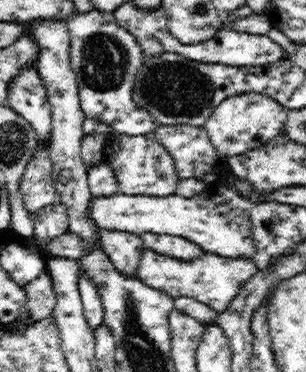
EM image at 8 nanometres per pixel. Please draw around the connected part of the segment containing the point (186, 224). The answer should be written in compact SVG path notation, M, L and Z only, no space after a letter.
M210 183L206 191L201 192L200 195L192 196L190 199L176 194L162 197L120 193L103 198L92 196L89 211L91 219L95 220L95 226L99 227L100 231L104 229L127 231L139 236L144 232L155 232L158 235L176 235L188 239L188 241L199 245L204 251L211 252L214 255L240 259L241 256L252 258L252 255L256 253L251 232L251 211L254 206L255 204L246 196L240 195L239 191L223 184Z

